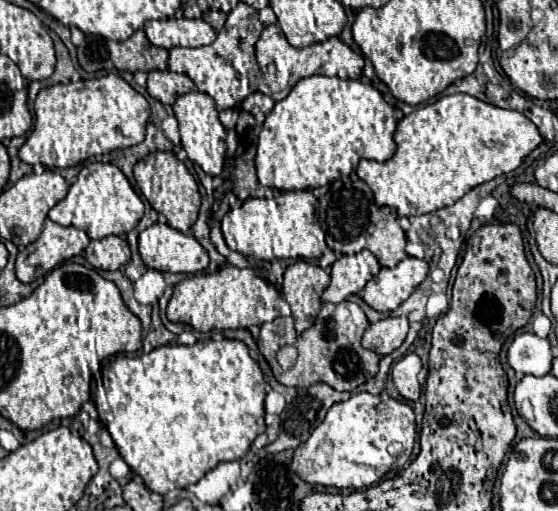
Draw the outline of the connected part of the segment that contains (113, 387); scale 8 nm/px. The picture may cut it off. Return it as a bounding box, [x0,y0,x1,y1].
[98,339,266,495]

